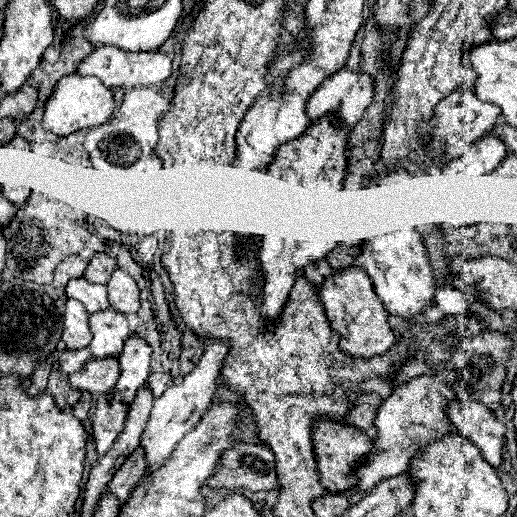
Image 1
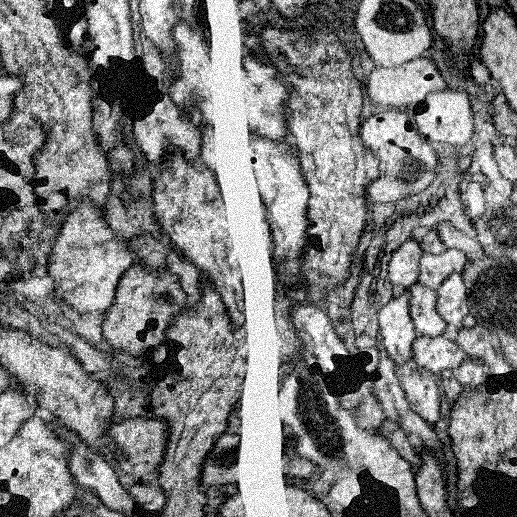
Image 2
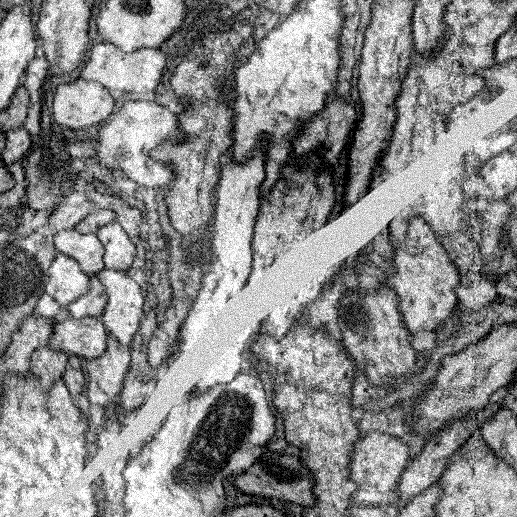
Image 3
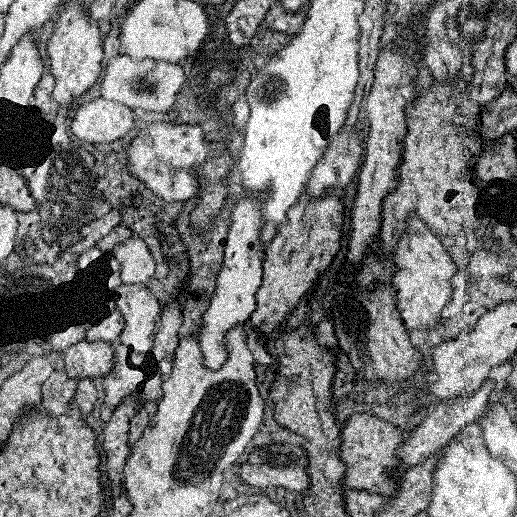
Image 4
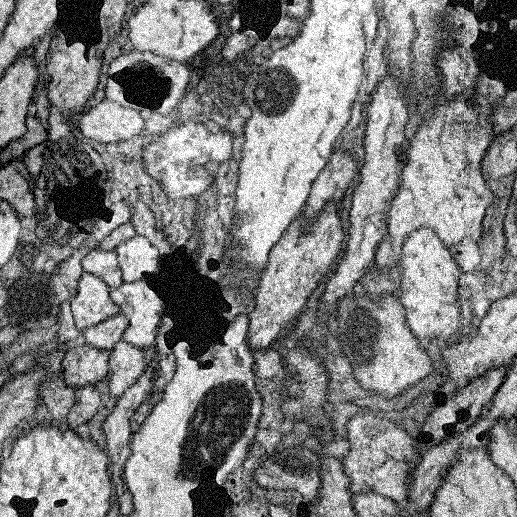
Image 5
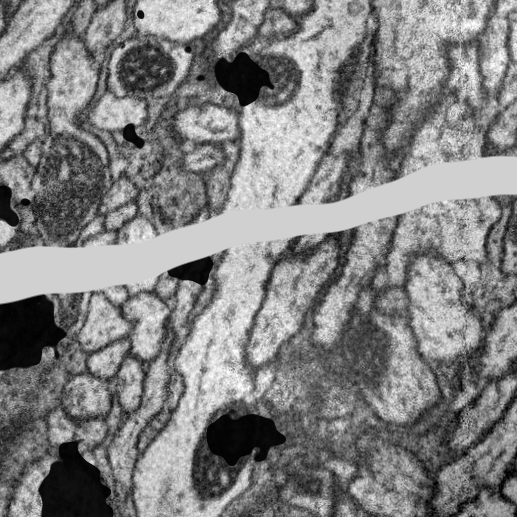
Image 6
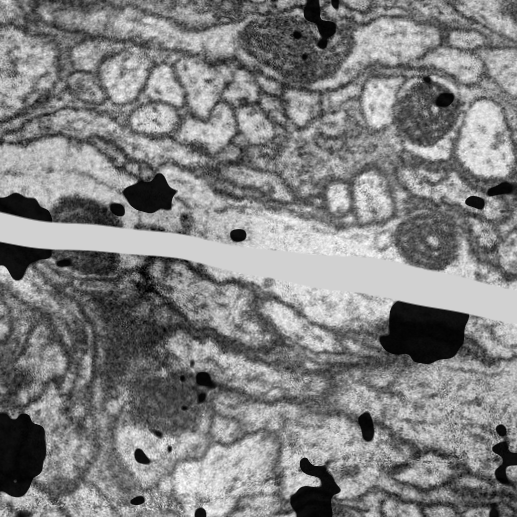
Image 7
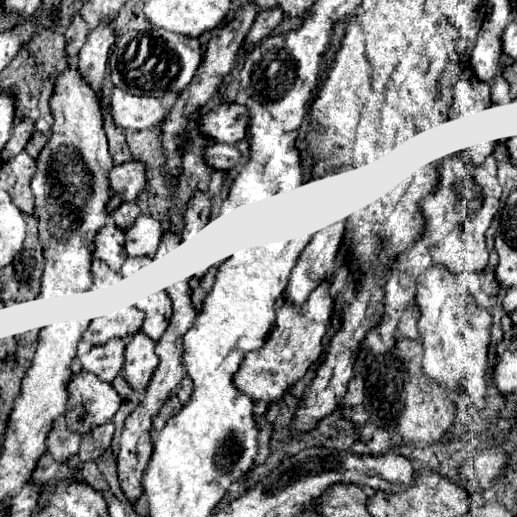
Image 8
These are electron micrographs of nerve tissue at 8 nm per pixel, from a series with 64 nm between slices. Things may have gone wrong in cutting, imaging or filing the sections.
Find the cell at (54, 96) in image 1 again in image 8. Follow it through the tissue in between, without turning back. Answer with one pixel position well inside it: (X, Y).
(132, 113)

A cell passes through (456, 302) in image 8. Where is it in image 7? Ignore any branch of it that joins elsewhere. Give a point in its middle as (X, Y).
(210, 489)

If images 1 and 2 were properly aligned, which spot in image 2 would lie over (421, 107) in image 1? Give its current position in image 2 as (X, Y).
(70, 133)

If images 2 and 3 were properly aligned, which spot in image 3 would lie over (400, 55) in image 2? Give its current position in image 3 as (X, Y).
(125, 42)

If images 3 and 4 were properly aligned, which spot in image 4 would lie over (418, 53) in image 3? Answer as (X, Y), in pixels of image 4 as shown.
(426, 63)

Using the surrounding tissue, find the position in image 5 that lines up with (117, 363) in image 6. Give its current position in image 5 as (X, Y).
(113, 341)

